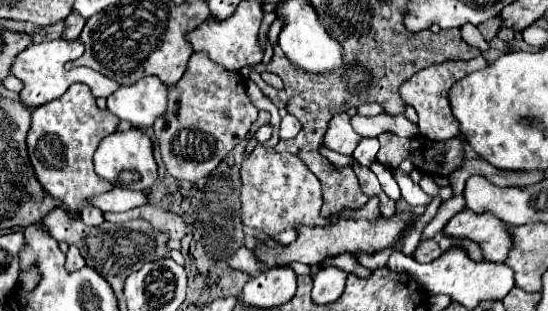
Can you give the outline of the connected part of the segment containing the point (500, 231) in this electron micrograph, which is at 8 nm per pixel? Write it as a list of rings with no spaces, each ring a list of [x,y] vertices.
[[[460,211],[456,213],[446,225],[444,235],[454,239],[472,239],[480,245],[484,261],[490,263],[504,263],[508,257],[508,251],[512,247],[512,237],[508,235],[508,225],[500,223],[490,213],[472,213],[472,211]]]

